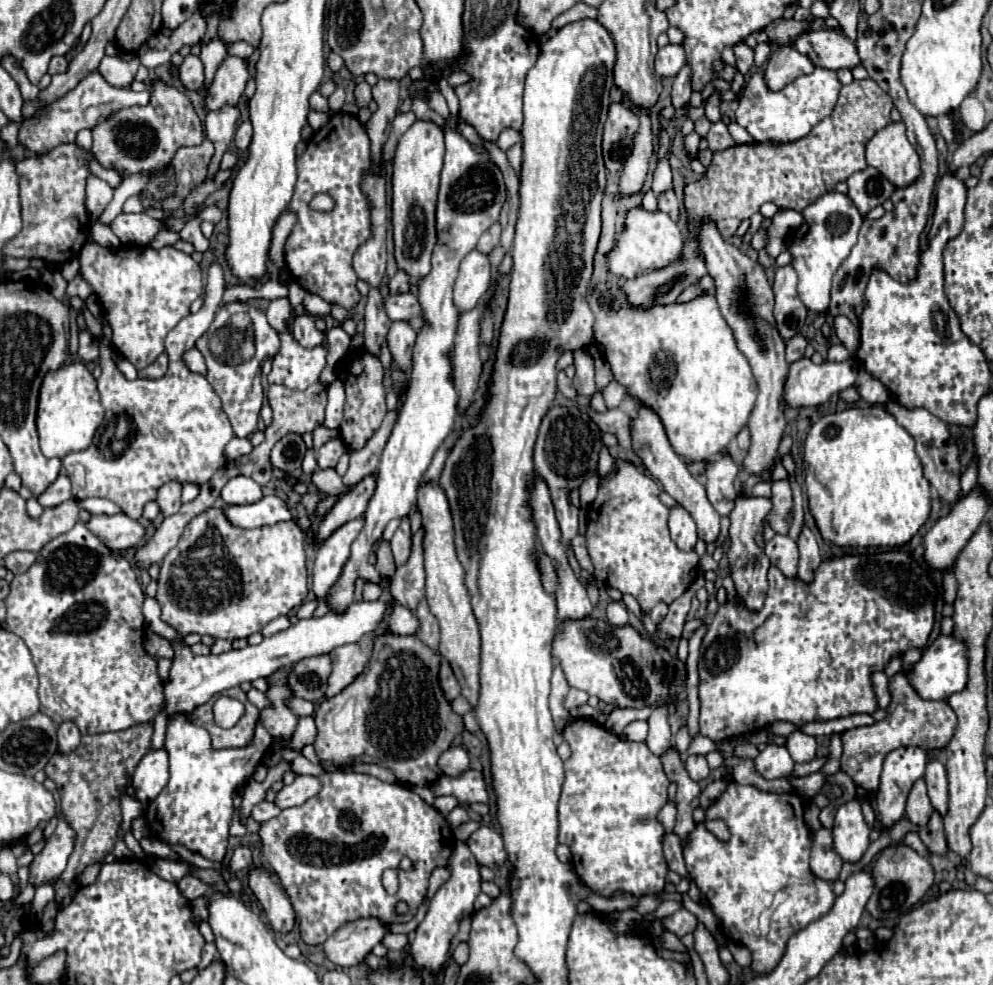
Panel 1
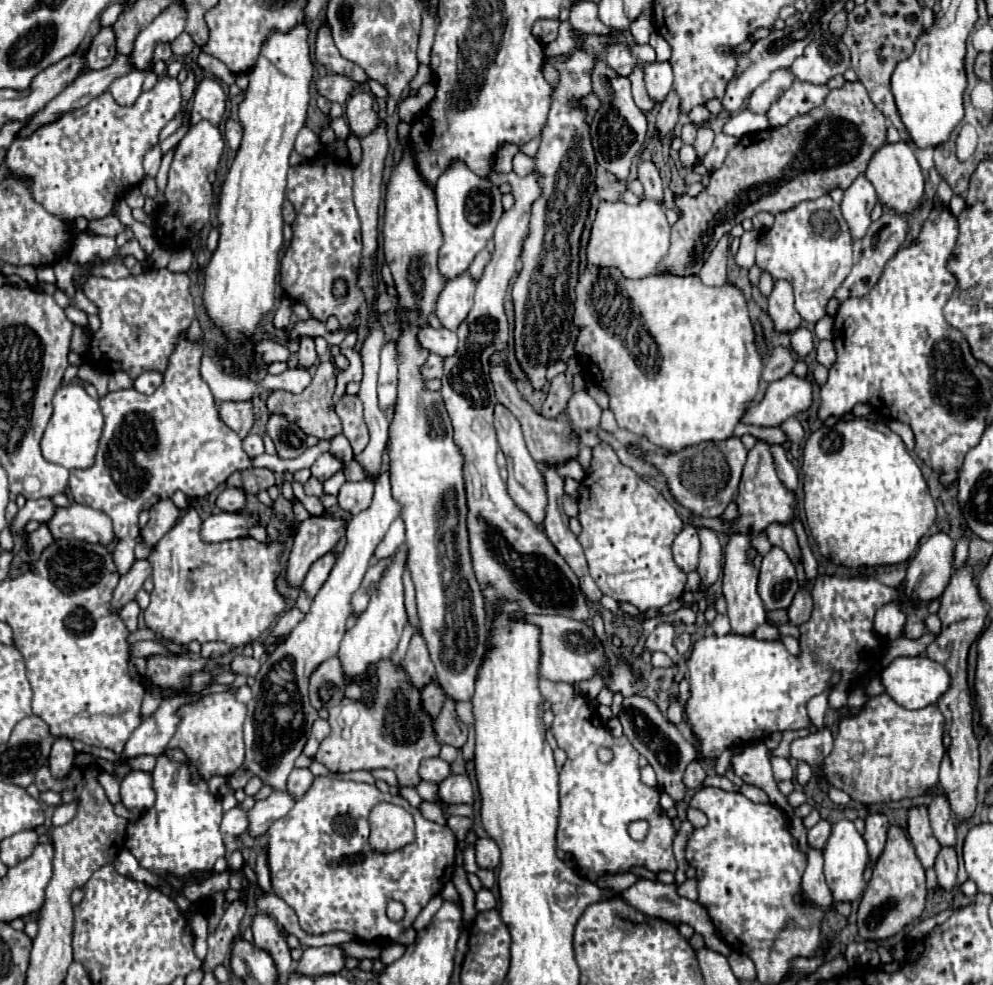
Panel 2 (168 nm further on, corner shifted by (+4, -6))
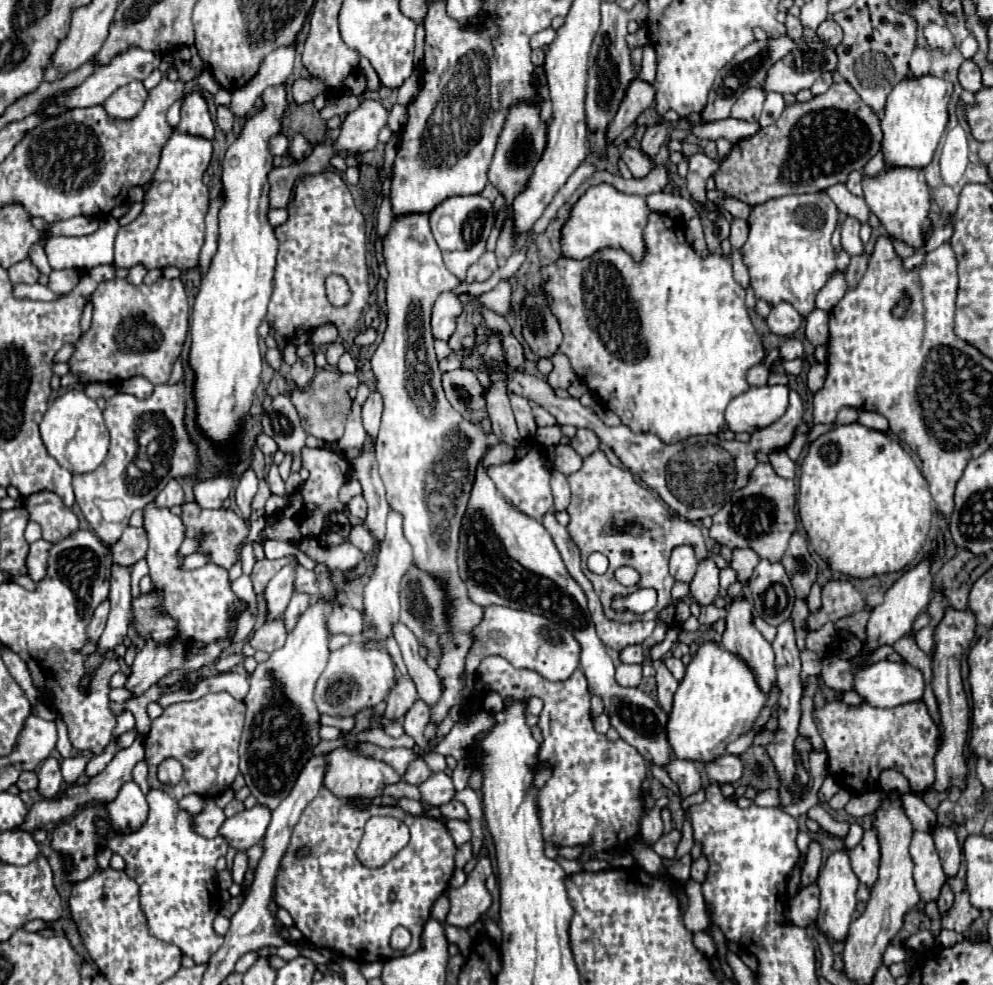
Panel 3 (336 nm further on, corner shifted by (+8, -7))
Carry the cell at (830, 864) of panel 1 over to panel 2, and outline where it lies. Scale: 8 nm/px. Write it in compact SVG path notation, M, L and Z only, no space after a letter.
M811 849L807 855L807 869L803 873L803 891L809 901L819 905L821 909L829 909L833 899L831 891L823 879L823 853Z

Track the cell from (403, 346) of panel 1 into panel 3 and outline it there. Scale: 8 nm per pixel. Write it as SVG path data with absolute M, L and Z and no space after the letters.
M371 390L367 402L363 404L363 426L367 434L377 436L381 424L381 412L383 412L383 398L379 396L379 392Z

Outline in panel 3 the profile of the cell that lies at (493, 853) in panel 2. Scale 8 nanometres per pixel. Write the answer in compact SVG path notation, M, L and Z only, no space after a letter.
M483 854L479 856L473 872L467 876L465 886L447 889L449 914L445 924L467 930L481 918L481 914L487 912L487 908L491 906L491 894L485 888L485 878L491 872L491 860L487 854Z

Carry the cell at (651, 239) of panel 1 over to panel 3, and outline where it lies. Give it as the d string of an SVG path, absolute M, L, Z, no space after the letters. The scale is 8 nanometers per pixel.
M611 184L591 186L573 206L569 222L563 228L563 242L561 242L563 254L567 258L583 260L603 248L623 248L635 262L643 262L643 256L647 252L643 240L643 228L647 226L649 214L651 208L647 206L647 200L641 196L617 192Z

